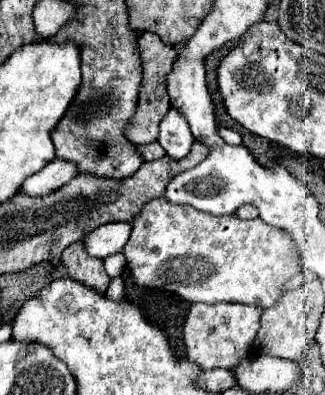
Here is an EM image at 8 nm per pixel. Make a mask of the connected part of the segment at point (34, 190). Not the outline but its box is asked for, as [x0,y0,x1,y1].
[20,160,76,196]

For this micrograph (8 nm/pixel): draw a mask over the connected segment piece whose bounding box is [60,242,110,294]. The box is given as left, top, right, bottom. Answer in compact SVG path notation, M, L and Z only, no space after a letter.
M80 242L70 244L62 252L60 262L64 264L64 268L68 272L68 278L72 278L76 282L82 282L88 288L94 288L98 294L106 292L106 288L110 284L110 278L104 270L104 260L96 260L96 258L86 256Z

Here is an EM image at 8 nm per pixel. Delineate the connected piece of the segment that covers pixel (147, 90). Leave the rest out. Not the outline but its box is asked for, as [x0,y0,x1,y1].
[124,32,176,144]

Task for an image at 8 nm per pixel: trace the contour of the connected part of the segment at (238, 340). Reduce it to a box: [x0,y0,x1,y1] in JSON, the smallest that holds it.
[184,304,262,370]

